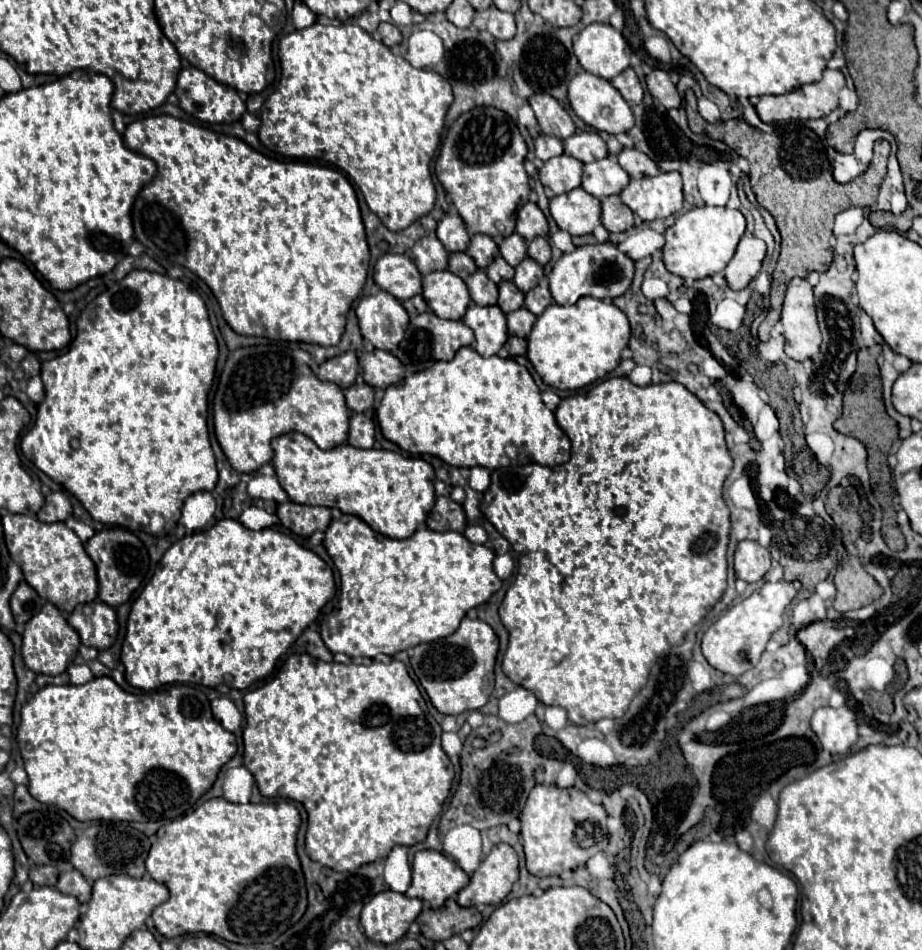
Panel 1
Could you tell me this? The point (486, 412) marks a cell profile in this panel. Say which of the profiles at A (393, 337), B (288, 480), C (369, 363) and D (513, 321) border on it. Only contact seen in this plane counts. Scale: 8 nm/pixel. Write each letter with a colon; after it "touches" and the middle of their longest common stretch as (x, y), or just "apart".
A: apart
B: touches (415, 455)
C: touches (395, 382)
D: apart

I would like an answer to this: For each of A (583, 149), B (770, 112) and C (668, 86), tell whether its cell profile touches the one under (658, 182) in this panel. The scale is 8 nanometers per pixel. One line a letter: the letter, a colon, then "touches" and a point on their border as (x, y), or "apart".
A: apart
B: apart
C: apart

